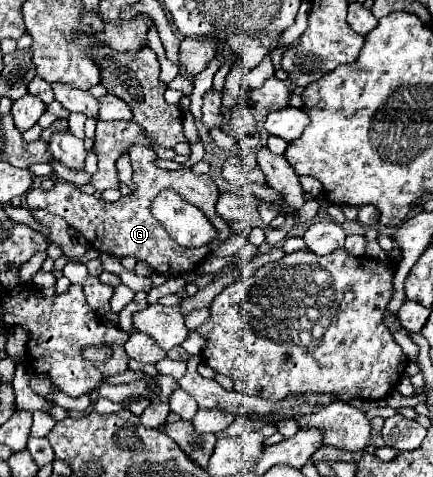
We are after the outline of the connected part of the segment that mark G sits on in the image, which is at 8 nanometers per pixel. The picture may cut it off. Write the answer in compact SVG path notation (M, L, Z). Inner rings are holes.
M134 145L130 149L130 161L132 161L132 169L134 169L136 191L132 191L130 195L120 197L114 203L108 203L108 201L98 199L94 195L80 193L74 185L56 183L50 191L44 191L44 189L32 189L32 191L28 191L26 205L30 209L38 207L38 209L46 209L46 211L62 217L68 223L68 227L72 227L74 231L78 231L92 245L92 249L96 249L100 253L108 253L108 255L114 255L118 259L134 257L136 261L148 263L152 267L152 271L156 271L160 275L168 275L168 277L180 277L184 273L192 273L194 269L200 267L200 263L218 245L222 245L226 239L230 239L232 225L228 221L224 221L216 213L218 185L214 183L214 179L208 173L206 175L198 175L190 167L168 171L168 169L158 167L156 159L158 159L158 155L150 147ZM162 189L174 189L184 201L188 201L194 207L198 207L200 211L204 211L204 215L218 229L218 237L210 245L204 245L204 247L198 247L198 249L178 247L178 243L174 243L164 233L164 229L160 227L160 223L150 215L150 205L152 205L152 201L156 199L156 195Z

